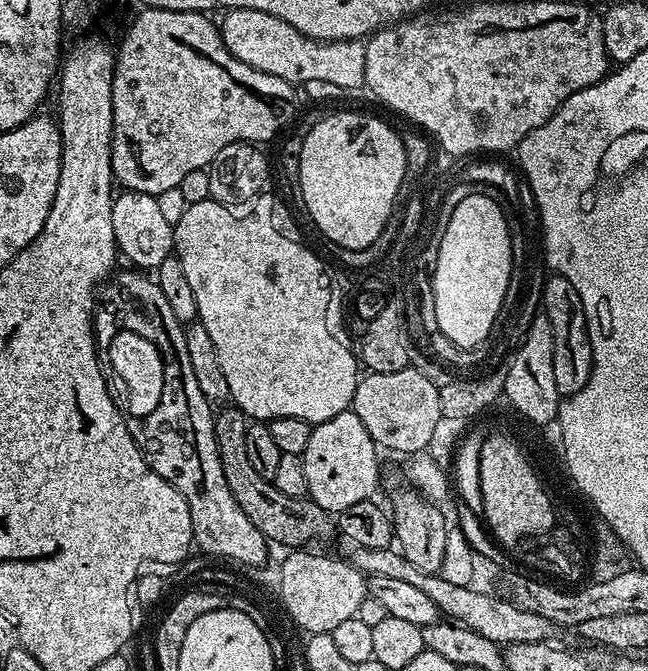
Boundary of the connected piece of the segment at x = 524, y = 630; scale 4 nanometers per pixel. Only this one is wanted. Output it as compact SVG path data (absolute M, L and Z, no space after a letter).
M355 546L347 549L346 559L364 573L365 577L385 576L386 578L398 578L402 582L410 582L417 590L422 590L438 606L440 612L449 621L465 624L470 630L482 634L482 638L490 638L490 642L501 646L509 644L521 644L522 642L538 642L543 644L553 639L554 625L542 614L530 614L530 610L522 610L519 604L512 604L502 596L491 596L490 594L474 594L468 586L456 586L446 582L444 577L435 572L418 570L418 566L410 566L406 562L404 553L395 547L390 548L357 548Z

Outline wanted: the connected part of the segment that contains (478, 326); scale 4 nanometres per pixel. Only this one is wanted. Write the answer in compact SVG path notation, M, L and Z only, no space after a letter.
M488 196L463 198L440 233L437 266L430 273L434 314L442 334L460 348L479 347L495 327L510 282L512 240L501 201Z

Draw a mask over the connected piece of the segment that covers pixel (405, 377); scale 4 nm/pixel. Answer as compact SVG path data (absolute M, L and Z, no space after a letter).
M415 366L394 370L390 374L368 372L356 381L350 411L358 414L362 426L366 426L366 434L370 434L381 449L420 454L427 449L434 426L441 416L440 389L437 381L432 381Z

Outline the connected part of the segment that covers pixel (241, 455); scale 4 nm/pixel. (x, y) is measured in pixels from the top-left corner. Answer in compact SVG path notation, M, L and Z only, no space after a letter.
M221 407L215 413L212 425L216 435L218 458L222 462L222 474L226 474L226 486L230 486L234 502L242 506L246 518L250 518L250 522L258 526L265 540L273 545L281 544L284 550L304 550L315 545L312 544L315 540L324 540L334 532L333 513L318 506L308 496L290 498L290 494L282 494L282 490L278 490L278 486L274 486L271 480L260 478L254 472L246 450L246 434L250 424L241 408Z

